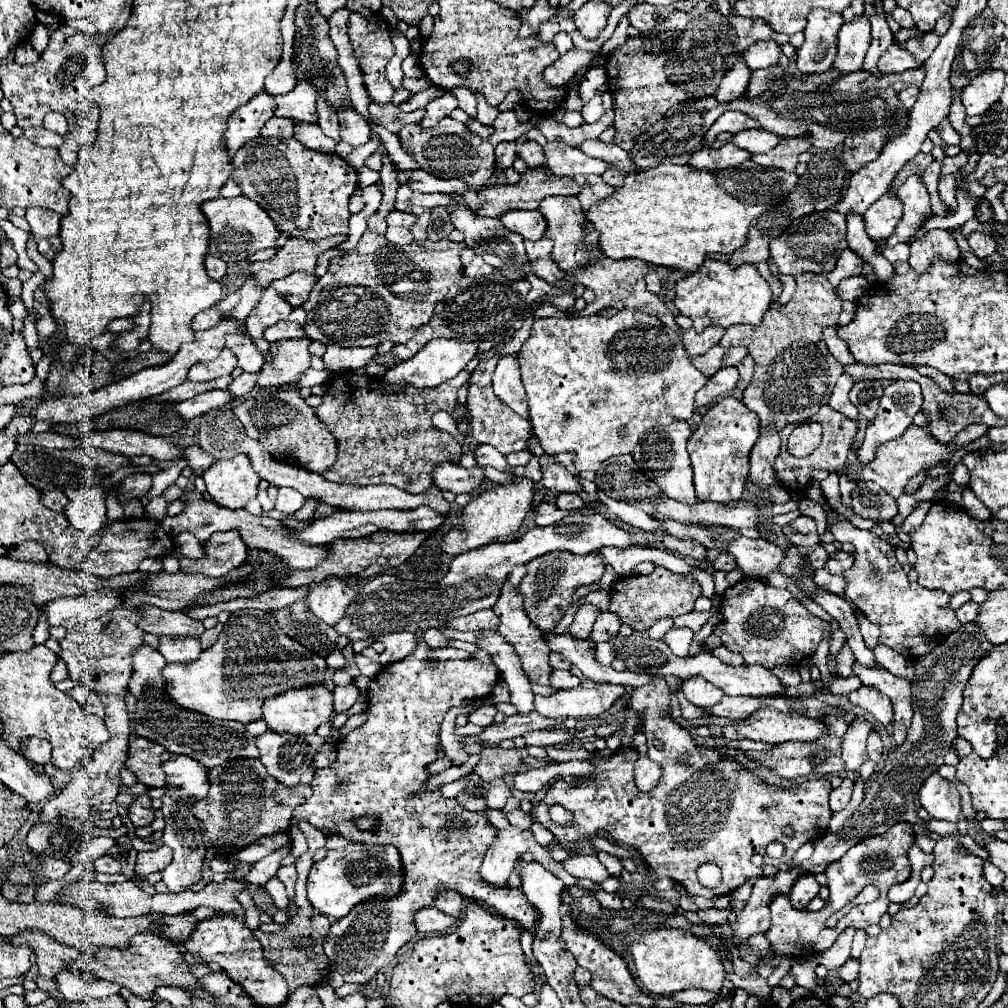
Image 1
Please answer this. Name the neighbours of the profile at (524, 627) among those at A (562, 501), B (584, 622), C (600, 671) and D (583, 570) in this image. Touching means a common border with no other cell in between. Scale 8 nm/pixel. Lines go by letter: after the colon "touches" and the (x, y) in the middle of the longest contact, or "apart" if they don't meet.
A: apart
B: apart
C: touches (546, 642)
D: touches (526, 613)

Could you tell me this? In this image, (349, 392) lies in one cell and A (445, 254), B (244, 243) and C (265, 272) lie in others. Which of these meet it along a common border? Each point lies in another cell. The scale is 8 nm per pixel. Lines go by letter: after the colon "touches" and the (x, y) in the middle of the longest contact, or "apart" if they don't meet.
A: apart
B: apart
C: apart

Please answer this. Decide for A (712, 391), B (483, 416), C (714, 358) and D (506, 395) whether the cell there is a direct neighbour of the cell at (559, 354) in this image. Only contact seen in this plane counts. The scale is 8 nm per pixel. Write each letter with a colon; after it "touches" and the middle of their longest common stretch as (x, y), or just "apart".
A: touches (698, 391)
B: touches (530, 424)
C: touches (698, 368)
D: touches (523, 384)

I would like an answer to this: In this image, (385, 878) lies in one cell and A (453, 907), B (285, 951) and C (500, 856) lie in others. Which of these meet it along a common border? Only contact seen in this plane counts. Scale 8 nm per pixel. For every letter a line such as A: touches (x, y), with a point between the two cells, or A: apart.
A: apart
B: touches (308, 897)
C: apart

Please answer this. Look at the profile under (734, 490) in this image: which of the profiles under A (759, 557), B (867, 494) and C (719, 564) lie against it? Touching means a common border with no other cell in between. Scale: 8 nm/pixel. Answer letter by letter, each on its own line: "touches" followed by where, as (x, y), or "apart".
A: apart
B: apart
C: apart

